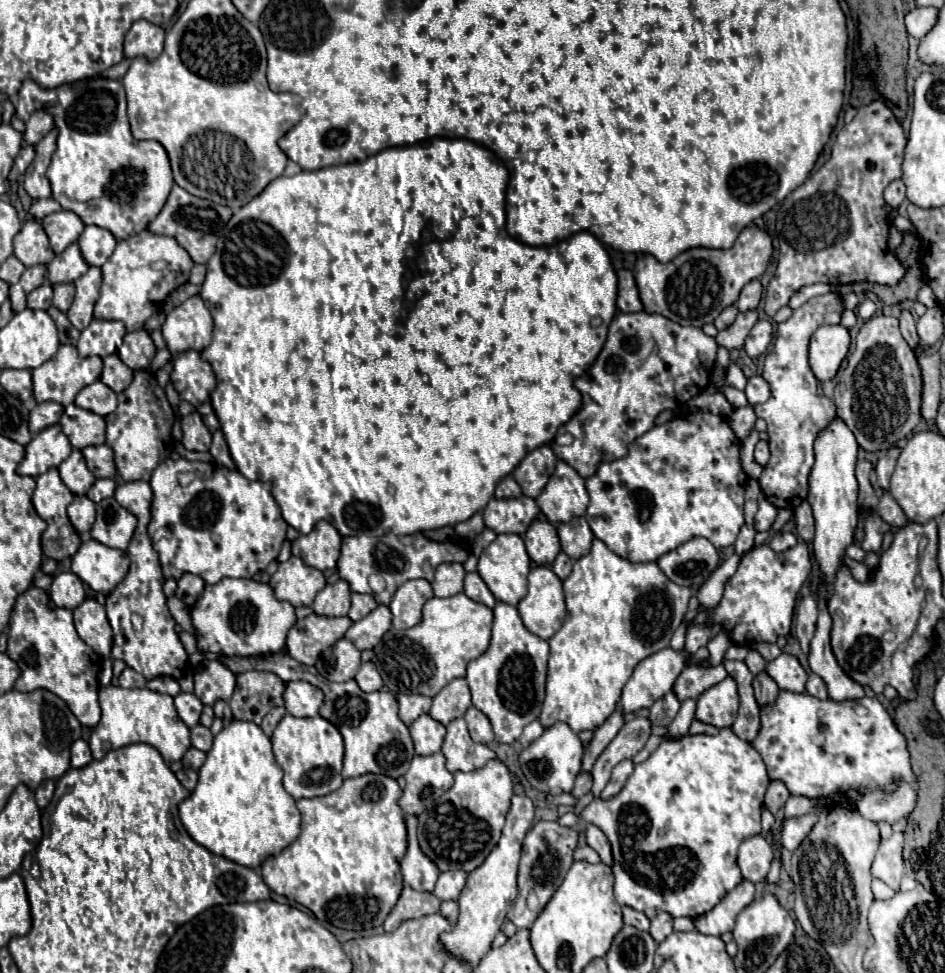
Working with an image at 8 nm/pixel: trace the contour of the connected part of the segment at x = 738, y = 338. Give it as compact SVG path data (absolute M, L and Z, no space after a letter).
M752 311L752 313L738 313L736 321L728 329L724 329L724 331L720 331L716 335L718 345L726 347L728 351L730 349L742 349L748 333L750 333L750 329L754 327L756 321L758 321L758 313L756 311Z

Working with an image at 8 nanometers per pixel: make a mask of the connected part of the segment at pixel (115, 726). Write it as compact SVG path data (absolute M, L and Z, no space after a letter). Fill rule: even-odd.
M102 687L100 689L102 719L90 735L90 749L94 759L102 759L108 751L120 749L132 743L148 743L160 751L166 763L180 761L190 749L190 729L180 721L170 695L162 695L150 689L124 689L124 687Z

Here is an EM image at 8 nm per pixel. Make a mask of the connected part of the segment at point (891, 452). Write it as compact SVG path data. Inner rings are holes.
M890 447L882 459L878 459L876 463L876 473L878 473L878 481L880 481L880 487L888 487L888 481L890 481L890 475L896 467L896 459L900 455L900 447Z

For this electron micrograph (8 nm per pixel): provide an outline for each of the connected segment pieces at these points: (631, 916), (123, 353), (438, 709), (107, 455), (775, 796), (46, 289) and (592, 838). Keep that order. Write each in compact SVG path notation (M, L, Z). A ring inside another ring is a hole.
M622 907L622 915L624 915L624 923L626 925L632 925L632 927L636 927L640 931L648 931L650 921L648 921L648 917L644 913L634 911L632 907Z
M140 329L140 331L124 335L124 343L116 351L116 355L122 359L124 365L128 365L134 371L140 371L150 367L150 361L156 355L156 347L150 335L144 329Z
M454 679L434 697L430 717L440 721L442 725L448 725L458 717L464 717L470 705L472 703L470 703L470 691L466 679Z
M108 445L88 447L88 449L82 449L82 453L88 463L88 469L92 469L96 479L116 479L114 453L112 449L108 449Z
M770 781L768 789L766 789L766 801L764 801L764 805L770 809L772 815L776 815L776 811L786 803L788 797L790 797L790 793L788 793L788 789L784 787L784 783L780 783L780 781Z
M40 285L28 295L28 309L42 309L46 311L52 305L52 287L50 285Z
M592 823L586 825L586 843L600 855L600 859L602 859L604 865L612 867L612 861L614 861L614 859L612 859L610 843L608 843L606 835L604 835L596 825L592 825Z

